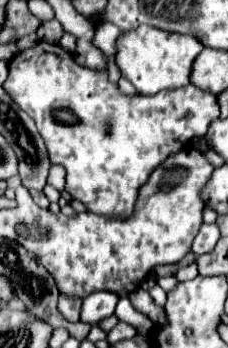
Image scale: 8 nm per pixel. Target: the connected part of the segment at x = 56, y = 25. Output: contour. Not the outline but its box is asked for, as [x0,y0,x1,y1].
[37,19,63,43]

